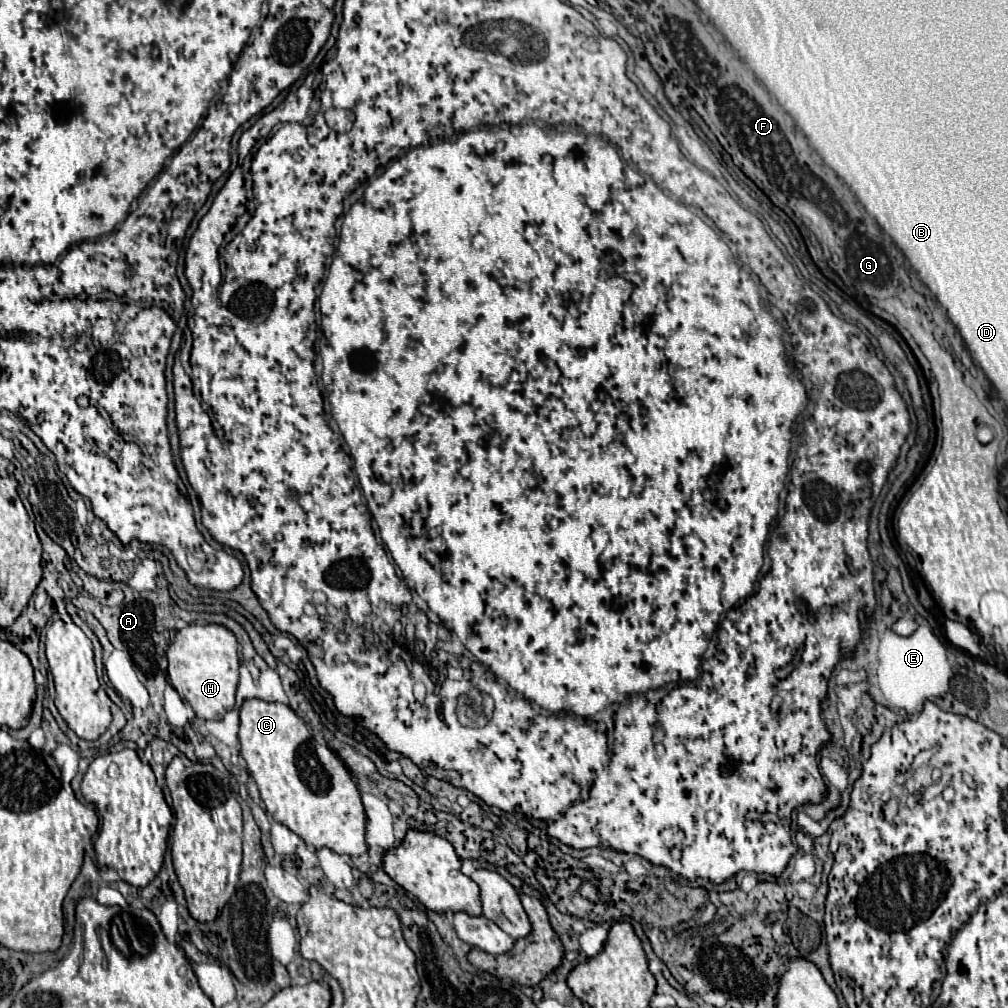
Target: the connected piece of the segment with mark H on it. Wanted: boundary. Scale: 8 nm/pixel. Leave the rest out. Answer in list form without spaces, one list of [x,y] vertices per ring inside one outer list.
[[[188,625],[178,631],[168,645],[168,679],[184,701],[192,705],[202,719],[222,719],[236,703],[238,687],[238,641],[234,633],[222,625]]]

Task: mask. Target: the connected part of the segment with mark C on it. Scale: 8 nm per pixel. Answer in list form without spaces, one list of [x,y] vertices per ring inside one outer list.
[[[248,699],[240,709],[240,721],[240,755],[272,819],[292,829],[308,847],[328,847],[352,857],[364,855],[368,851],[366,813],[346,765],[312,737],[288,705]]]

